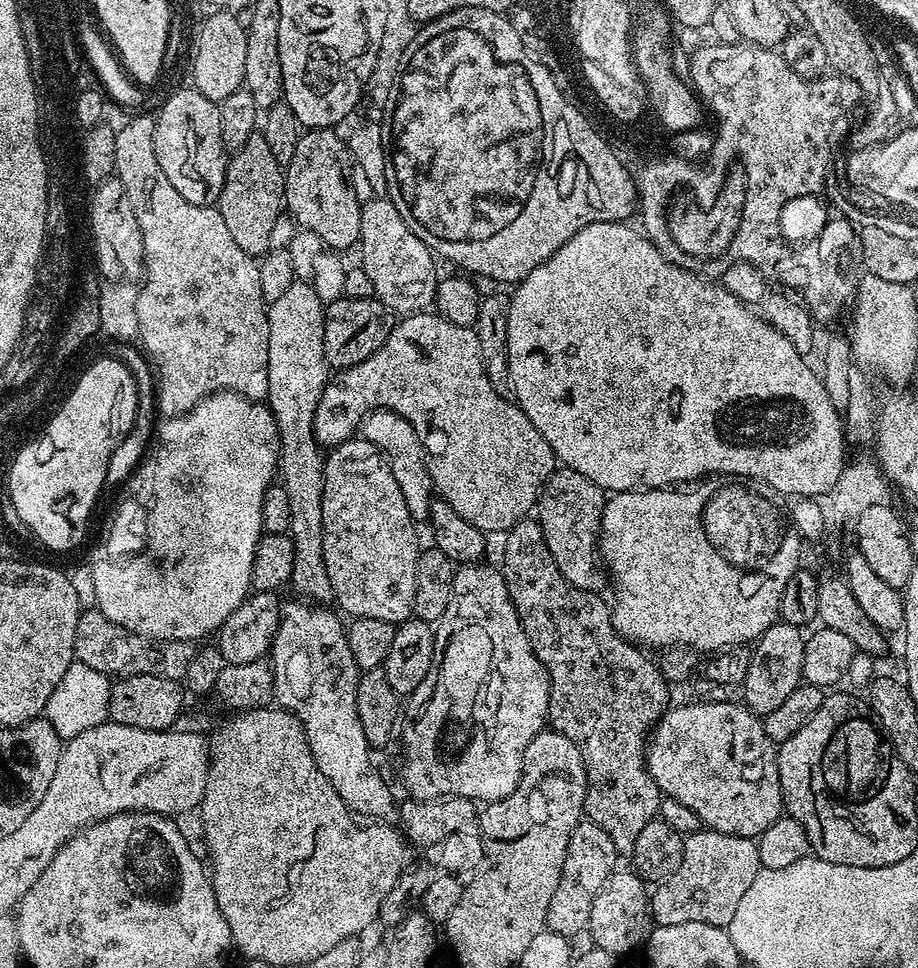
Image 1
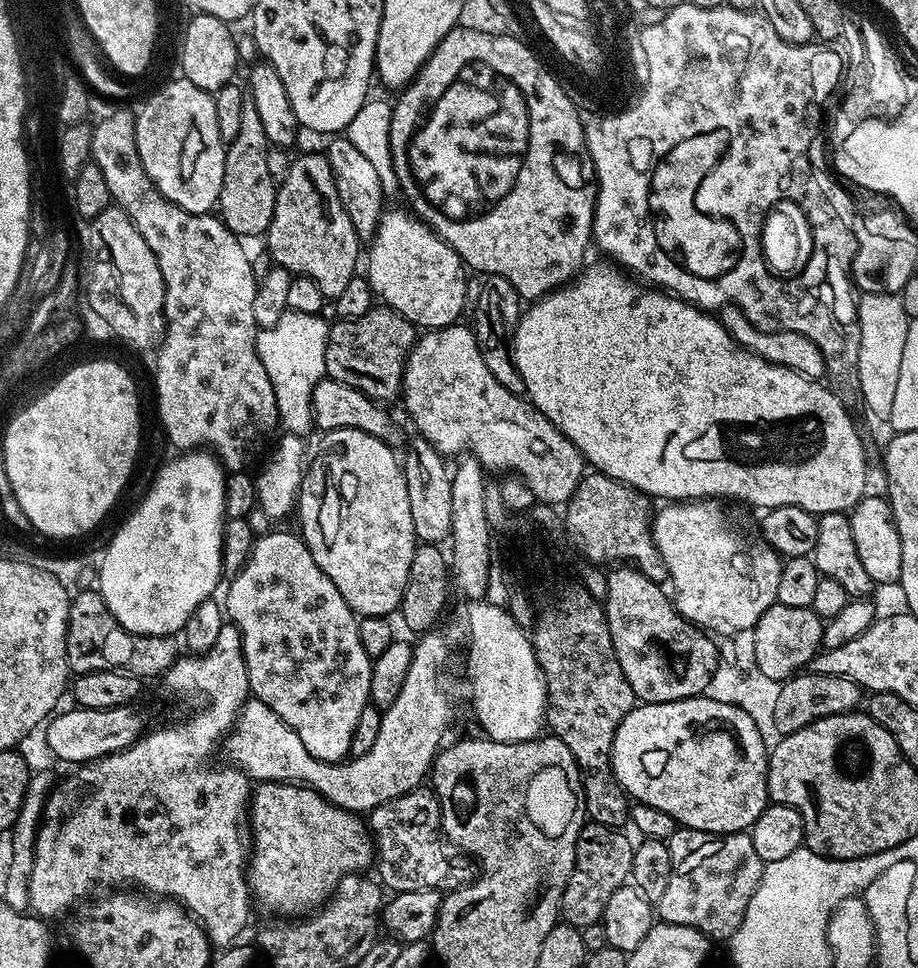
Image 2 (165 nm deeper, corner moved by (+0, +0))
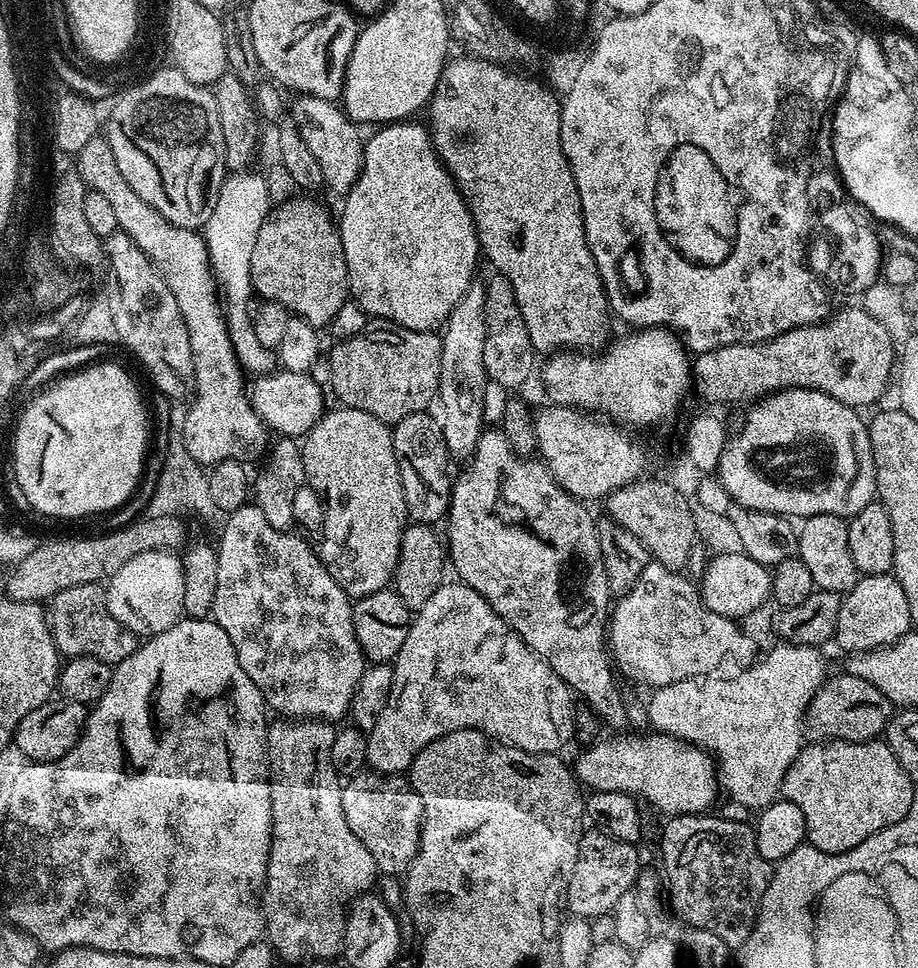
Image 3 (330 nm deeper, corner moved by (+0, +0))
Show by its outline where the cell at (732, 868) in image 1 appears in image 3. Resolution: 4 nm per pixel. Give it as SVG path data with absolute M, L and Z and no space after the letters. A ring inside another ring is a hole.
M712 815L674 816L667 821L669 824L660 834L660 854L664 858L662 876L666 881L666 896L671 911L688 928L710 930L710 934L718 934L729 949L736 950L746 942L746 938L750 938L774 868L770 861L758 854L756 833L751 823L743 824L740 820Z

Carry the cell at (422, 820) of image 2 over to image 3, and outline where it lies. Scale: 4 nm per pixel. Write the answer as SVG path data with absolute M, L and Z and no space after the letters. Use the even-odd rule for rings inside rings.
M364 770L353 775L352 780L342 787L342 811L346 814L346 823L350 830L374 854L374 862L381 873L388 876L403 877L408 868L414 862L414 858L420 849L420 835L422 834L422 822L424 821L424 803L422 798L412 788L412 782L404 774L389 774L375 770Z

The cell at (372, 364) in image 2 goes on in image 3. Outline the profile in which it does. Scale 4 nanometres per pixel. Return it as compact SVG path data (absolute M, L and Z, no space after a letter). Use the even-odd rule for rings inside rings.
M380 326L384 328L369 327L367 330L360 332L354 338L349 340L341 340L327 353L328 374L330 377L330 385L336 391L336 396L341 405L346 408L362 410L364 413L372 414L384 424L389 426L396 424L407 414L427 411L428 403L437 399L440 391L440 371L442 370L442 339L436 332L415 332L414 330L406 330L405 328L397 328L395 326Z

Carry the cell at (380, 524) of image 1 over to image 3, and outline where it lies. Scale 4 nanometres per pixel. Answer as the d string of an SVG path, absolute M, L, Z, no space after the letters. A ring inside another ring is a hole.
M336 406L336 409L325 411L324 415L310 431L303 437L301 447L302 462L310 466L310 458L314 466L326 468L330 466L334 472L334 482L346 482L346 514L348 524L340 532L340 540L348 544L340 544L340 548L332 546L318 546L320 561L326 566L328 573L342 586L342 590L349 598L369 596L375 592L385 591L393 583L398 566L398 554L402 546L402 534L408 520L406 502L402 494L402 478L398 470L398 462L394 458L394 446L392 445L392 430L372 414L362 410Z

